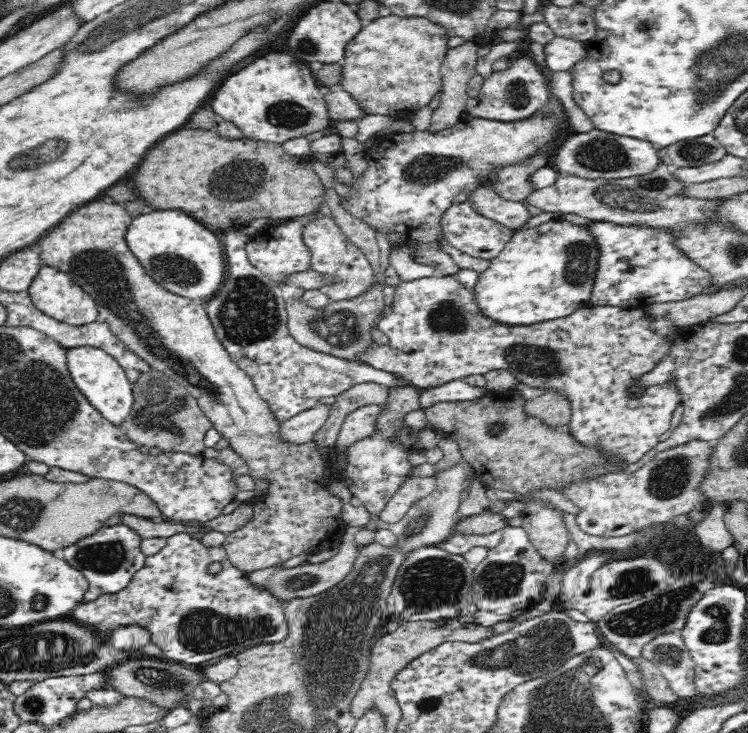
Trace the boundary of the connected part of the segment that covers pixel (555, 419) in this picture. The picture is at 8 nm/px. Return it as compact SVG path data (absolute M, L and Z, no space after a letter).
M544 391L538 398L532 398L524 404L528 416L539 418L546 426L564 426L571 419L571 407L566 398L556 391Z

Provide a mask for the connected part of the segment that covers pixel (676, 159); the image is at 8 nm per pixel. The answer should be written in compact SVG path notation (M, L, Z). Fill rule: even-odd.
M712 134L692 140L676 142L667 147L658 147L662 163L673 167L697 167L722 160L726 149Z

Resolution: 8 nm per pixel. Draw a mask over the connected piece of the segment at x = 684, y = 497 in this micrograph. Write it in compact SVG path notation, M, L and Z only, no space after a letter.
M694 439L685 445L658 453L636 472L628 474L624 471L616 471L615 473L606 473L597 477L572 481L563 486L561 493L577 506L578 514L575 516L575 520L582 532L606 538L626 536L631 532L650 528L654 524L668 523L702 505L704 493L698 489L698 486L704 480L706 472L710 470L712 450L714 450L713 442Z

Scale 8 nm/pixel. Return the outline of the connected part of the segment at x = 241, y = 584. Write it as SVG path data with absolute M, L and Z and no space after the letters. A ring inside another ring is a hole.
M180 532L180 534L174 534L172 537L167 539L166 547L159 550L156 554L146 557L144 568L134 573L132 580L128 583L126 588L119 590L115 593L103 594L93 601L80 603L77 605L70 616L69 620L75 620L77 624L90 628L95 632L98 632L103 638L104 643L108 643L108 634L116 628L116 626L141 626L150 631L150 640L156 646L161 649L161 660L169 660L170 662L180 662L185 666L197 667L202 662L208 662L208 660L214 660L214 658L220 657L235 657L240 654L244 649L249 649L258 646L260 643L275 643L283 641L288 634L288 623L285 621L283 613L284 602L280 602L277 598L272 596L271 592L268 592L265 588L257 588L249 582L247 573L236 568L230 561L225 548L221 545L220 547L206 547L202 545L202 541L192 538L190 532ZM211 562L220 562L222 564L222 570L217 574L208 573L208 565Z

